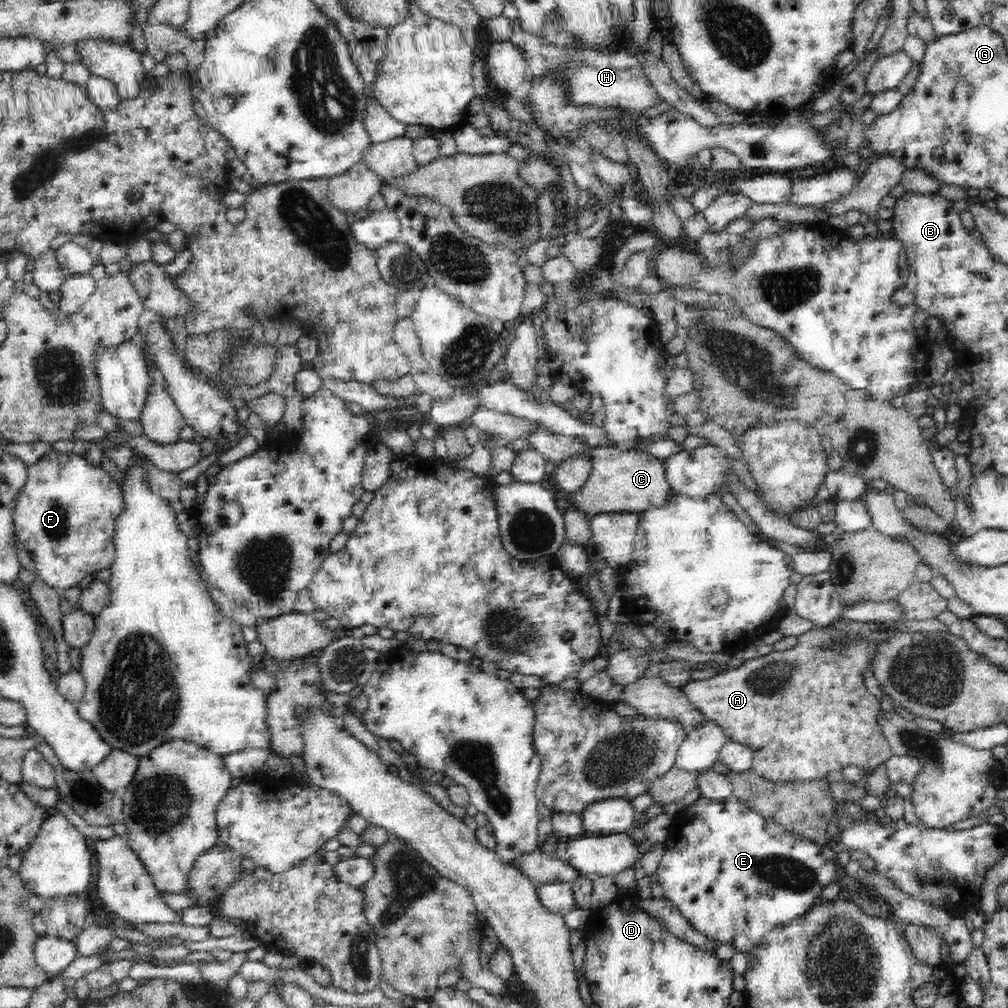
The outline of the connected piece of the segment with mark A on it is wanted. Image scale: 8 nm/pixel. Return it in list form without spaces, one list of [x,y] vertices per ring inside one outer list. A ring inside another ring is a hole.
[[[838,618],[829,626],[825,628],[818,628],[814,625],[808,632],[797,636],[796,644],[788,650],[772,651],[766,655],[760,655],[758,658],[748,659],[741,666],[732,669],[723,669],[723,671],[717,671],[716,675],[711,678],[701,681],[688,682],[682,686],[688,702],[692,705],[692,708],[700,710],[704,716],[716,723],[727,736],[729,740],[738,742],[749,746],[753,753],[753,766],[751,771],[758,774],[761,778],[771,782],[803,782],[812,781],[817,779],[826,779],[829,774],[835,771],[842,771],[846,766],[858,766],[864,768],[868,774],[874,772],[878,766],[888,762],[888,758],[892,758],[892,748],[888,744],[884,733],[880,732],[880,725],[878,725],[878,712],[880,712],[880,701],[872,695],[866,684],[864,683],[864,676],[862,672],[872,667],[874,656],[876,656],[876,644],[878,642],[884,642],[885,639],[890,638],[892,634],[896,634],[896,628],[892,628],[892,623],[889,624],[890,629],[884,630],[881,622],[856,622],[848,619]]]

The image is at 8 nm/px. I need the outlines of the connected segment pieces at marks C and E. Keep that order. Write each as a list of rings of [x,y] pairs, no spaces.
[[[608,444],[591,447],[590,455],[593,466],[588,480],[580,490],[567,497],[573,508],[588,517],[616,511],[640,513],[648,510],[650,506],[660,506],[674,493],[666,479],[665,459],[648,454],[644,450],[622,451]]]
[[[700,796],[696,802],[690,805],[690,808],[686,808],[686,814],[690,816],[690,820],[682,822],[678,826],[680,828],[680,838],[676,838],[676,842],[670,848],[666,848],[666,854],[662,856],[655,872],[657,882],[664,891],[663,898],[676,906],[682,916],[688,919],[692,928],[707,936],[712,942],[732,945],[735,948],[735,952],[750,952],[759,942],[762,942],[762,939],[775,926],[787,925],[790,921],[802,917],[821,899],[822,890],[831,884],[832,881],[839,880],[840,872],[836,850],[788,833],[788,830],[785,830],[782,826],[764,818],[764,816],[757,814],[754,810],[750,810],[748,806],[740,803],[734,796],[726,801],[714,801]]]

